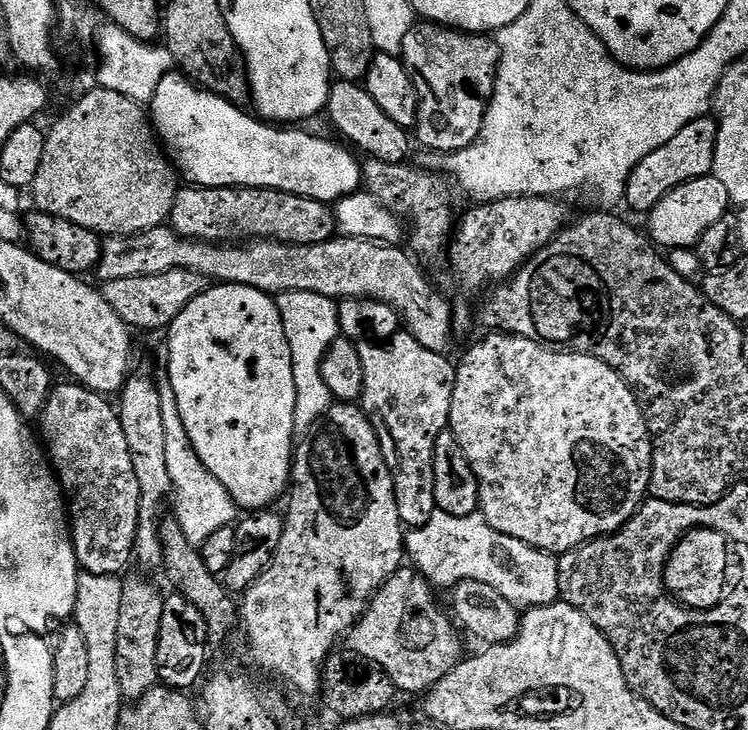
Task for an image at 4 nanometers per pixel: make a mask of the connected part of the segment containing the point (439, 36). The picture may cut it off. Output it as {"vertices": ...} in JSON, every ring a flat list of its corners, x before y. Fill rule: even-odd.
{"vertices":[[416,22,413,23,410,34,406,34,406,42,402,42,400,56,418,90,420,105,414,136,415,139,416,136,420,139,421,146,433,148,434,151,440,152,439,154,451,154,479,140,482,122,488,109,486,102,492,98,496,71,500,65,500,48,495,39,488,34,461,32,455,28,446,28,442,24]]}

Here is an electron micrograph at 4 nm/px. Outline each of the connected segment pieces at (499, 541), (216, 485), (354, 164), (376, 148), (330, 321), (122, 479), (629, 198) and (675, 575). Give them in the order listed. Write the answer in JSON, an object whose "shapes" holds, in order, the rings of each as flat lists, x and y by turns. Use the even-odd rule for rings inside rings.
{"shapes":[[[436,511,426,526,407,533,406,556,437,589,451,590,463,580,486,582,486,586,494,586,506,602,515,604,521,610,560,600,559,559,553,553,531,548,518,538,510,538,494,530,483,514,454,518,454,514]],[[171,384,159,385,162,398,162,423,166,426,166,470,170,470,172,496,176,500,175,519,182,526,182,532,194,545,202,545,210,534,235,525,238,520,238,505,233,500,226,486,210,472,198,456,182,422,182,414,178,414,178,402]],[[179,70,170,71,162,78,150,101,150,119,156,135,179,175,189,185,198,188,273,188,314,198,326,205,361,191,362,164,359,159,356,161,357,153,351,147,335,144,324,136,299,132,301,129,296,126,277,126,255,115,247,116,244,111,243,107,192,83]],[[337,79,328,95,326,116,332,119,333,126,345,136,343,139,353,149,359,150,361,153,364,151,365,157,391,164,402,164,409,159,409,129,398,126,398,122,394,122,382,110,382,106,378,106,378,102,374,102,374,98,370,98,367,88,359,83]],[[306,290,282,292,275,297,280,317,286,330,286,342,290,342,292,365,294,366,294,386,296,387,296,427,308,430,321,420,332,407,334,401,330,386,323,377,323,362,326,350,342,335,340,331,340,309,337,301,330,296,314,294]],[[68,382,72,384,57,383,52,389,52,393,48,396,48,401,42,413,42,421,44,420,44,436,42,432,42,440,46,445,47,455,50,457,50,463,58,473,60,486,64,490,67,503,70,505,70,531,72,534,72,545,76,551,76,562,81,569,90,572,95,576,120,576,123,568,128,563,133,563,134,553,136,550,136,531,138,530,138,518,140,517,140,487,138,486,138,478,134,474,134,462,130,450,126,446,126,434,122,434,122,422,120,421,117,409,107,404,105,397,99,392,91,392,86,387,76,382]],[[711,115,699,116,690,126,682,126,666,146,658,146,654,154,646,154,628,179,626,194,624,195,627,207,632,207,634,211,647,214,663,196,671,190,690,182,694,178,712,175,714,166,714,150,718,142,718,126]],[[693,528,676,544,664,568,664,584,677,603,692,609,710,609,724,599,728,570,728,538,713,528]]]}

